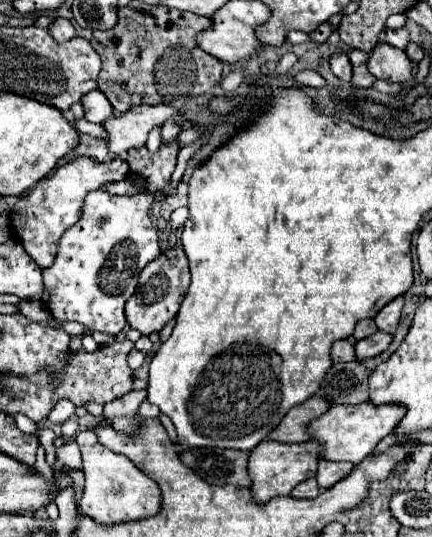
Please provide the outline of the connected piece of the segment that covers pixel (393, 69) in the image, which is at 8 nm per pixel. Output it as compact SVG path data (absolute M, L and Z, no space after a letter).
M380 43L370 51L368 69L376 79L384 79L388 83L406 83L412 77L412 61L402 49L388 47Z

